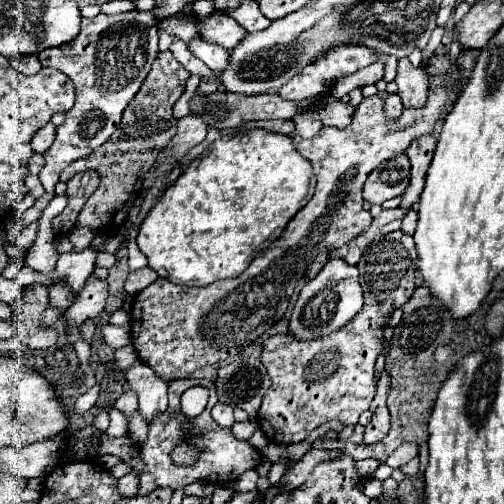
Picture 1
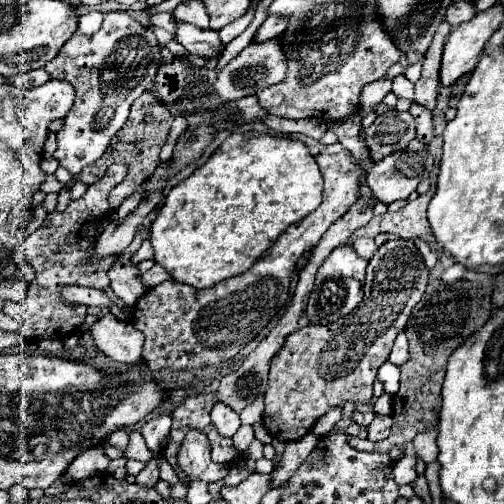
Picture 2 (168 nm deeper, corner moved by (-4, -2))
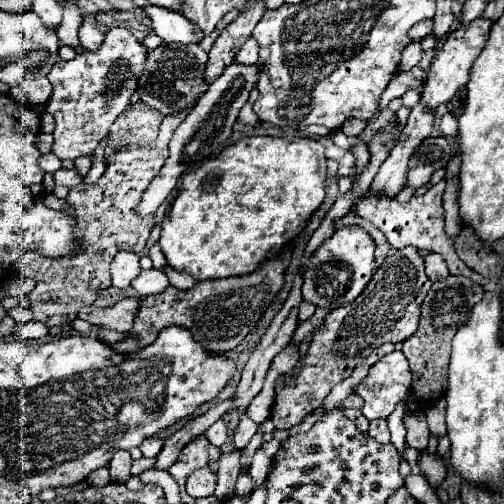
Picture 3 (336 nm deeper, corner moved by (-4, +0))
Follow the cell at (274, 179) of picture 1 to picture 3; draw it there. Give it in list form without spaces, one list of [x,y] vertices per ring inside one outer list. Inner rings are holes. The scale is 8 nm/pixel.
[[[273,136],[243,138],[183,178],[179,196],[175,198],[169,216],[161,222],[163,232],[159,246],[173,270],[187,272],[197,280],[251,274],[263,260],[277,256],[283,250],[283,244],[305,230],[307,222],[325,200],[325,176],[325,146],[317,140]]]

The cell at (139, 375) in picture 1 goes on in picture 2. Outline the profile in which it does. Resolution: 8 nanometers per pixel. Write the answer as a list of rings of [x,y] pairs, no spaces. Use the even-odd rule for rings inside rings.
[[[159,414],[141,426],[141,434],[143,434],[147,448],[151,452],[163,450],[163,444],[169,438],[169,428],[171,428],[171,416],[169,414]]]

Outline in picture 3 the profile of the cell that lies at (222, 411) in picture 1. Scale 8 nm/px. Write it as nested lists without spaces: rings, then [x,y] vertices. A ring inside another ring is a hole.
[[[217,420],[207,432],[205,432],[205,438],[213,444],[213,446],[223,446],[227,442],[227,424],[223,420]]]

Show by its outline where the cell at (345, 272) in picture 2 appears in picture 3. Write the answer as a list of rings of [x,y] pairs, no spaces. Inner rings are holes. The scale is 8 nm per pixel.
[[[359,226],[339,228],[329,240],[325,240],[309,258],[303,272],[303,298],[315,306],[341,308],[353,302],[369,284],[373,276],[373,238]]]

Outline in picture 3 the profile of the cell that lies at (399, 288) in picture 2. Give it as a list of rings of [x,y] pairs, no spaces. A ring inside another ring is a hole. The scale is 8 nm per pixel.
[[[413,246],[391,254],[381,268],[375,270],[369,286],[347,306],[333,310],[315,332],[309,354],[303,360],[303,368],[289,384],[277,380],[277,396],[271,410],[271,422],[279,430],[297,426],[307,414],[323,404],[335,384],[349,378],[353,368],[361,364],[373,348],[385,342],[405,342],[419,326],[421,302],[431,288],[431,280],[425,274],[423,260]]]

